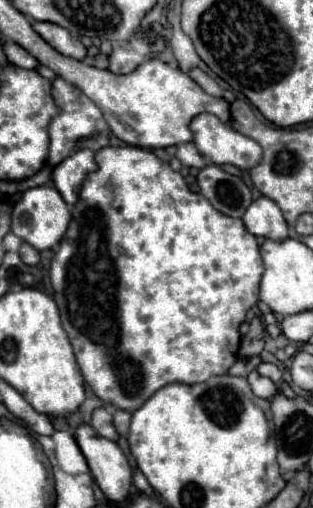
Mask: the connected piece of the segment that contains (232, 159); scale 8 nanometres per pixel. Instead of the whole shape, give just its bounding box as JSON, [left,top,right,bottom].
[190,112,262,170]

